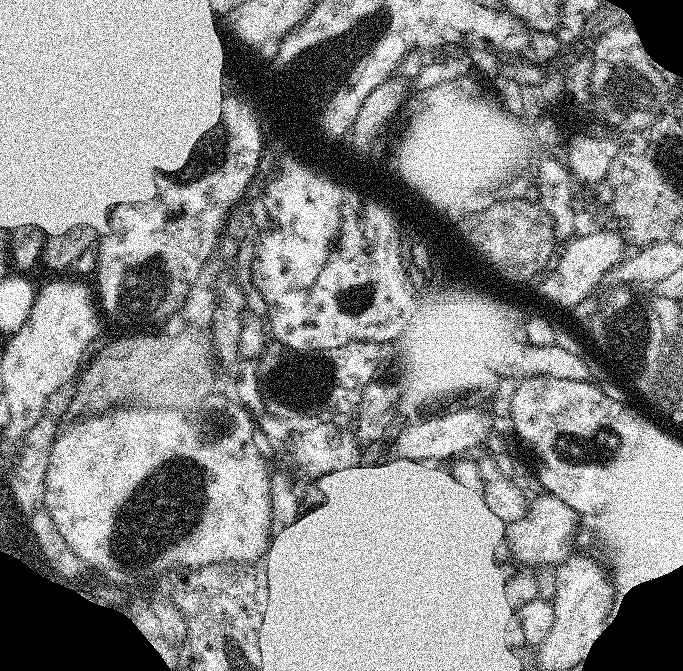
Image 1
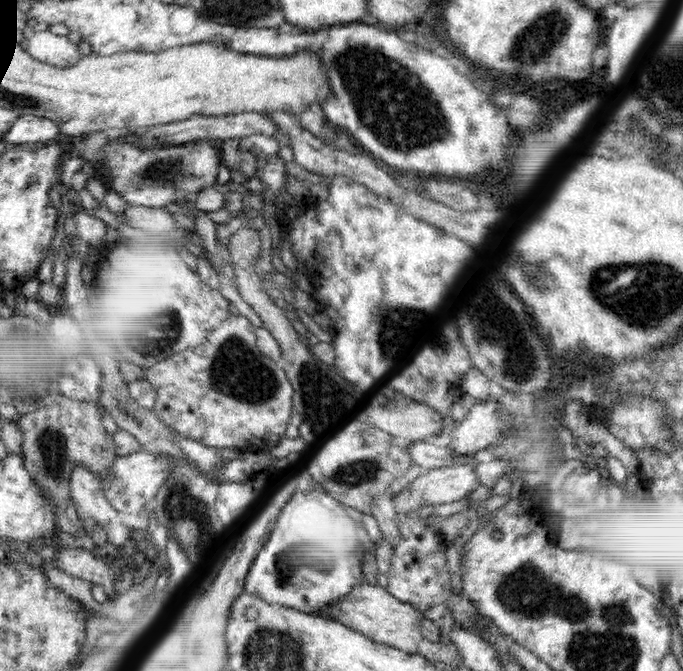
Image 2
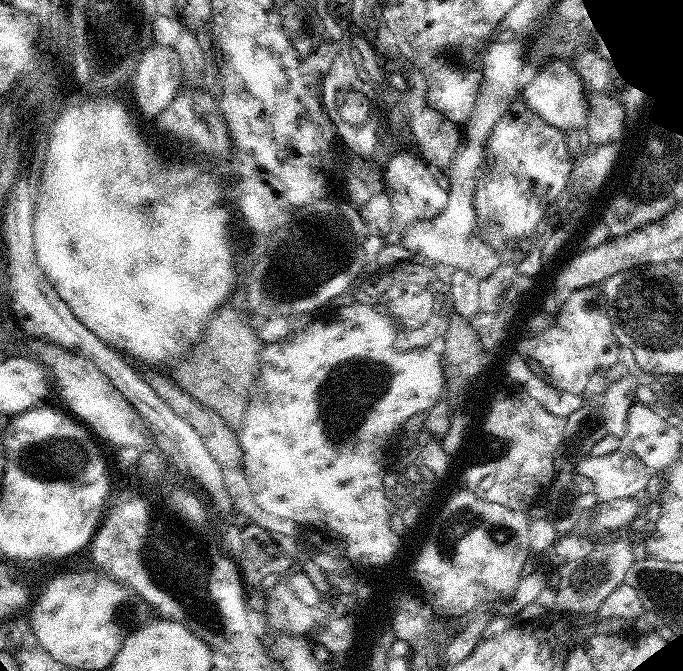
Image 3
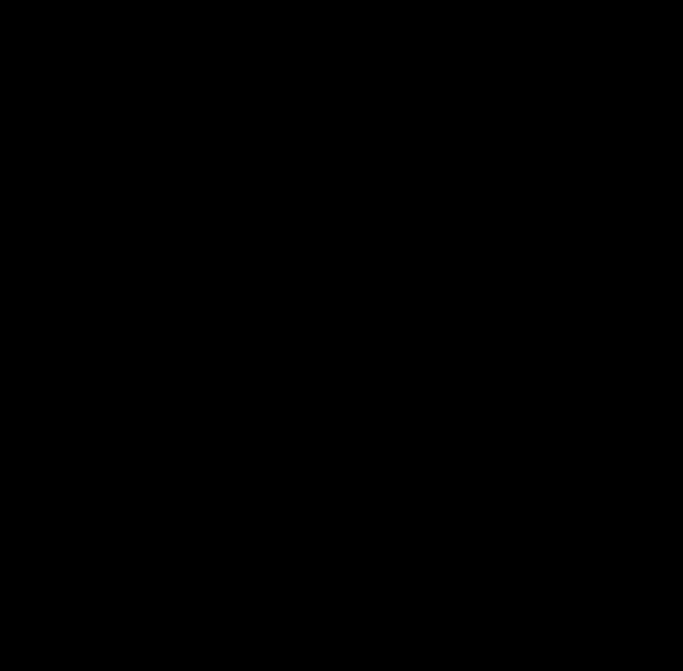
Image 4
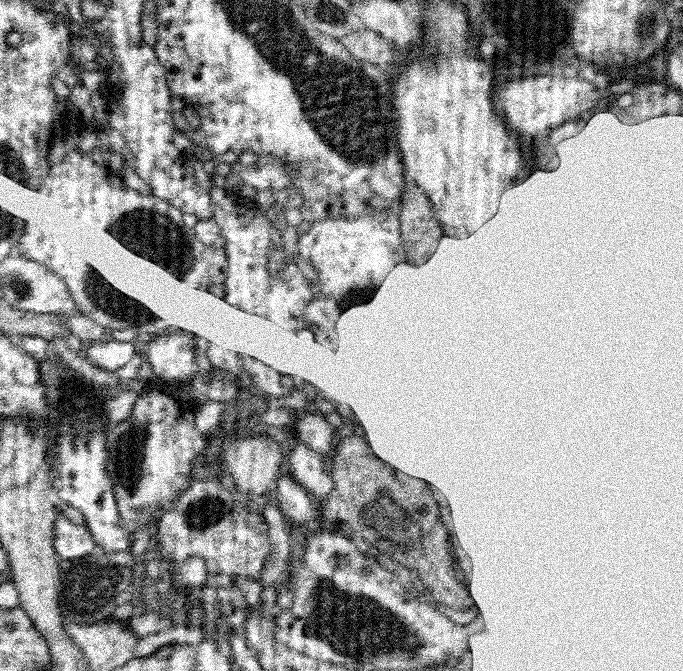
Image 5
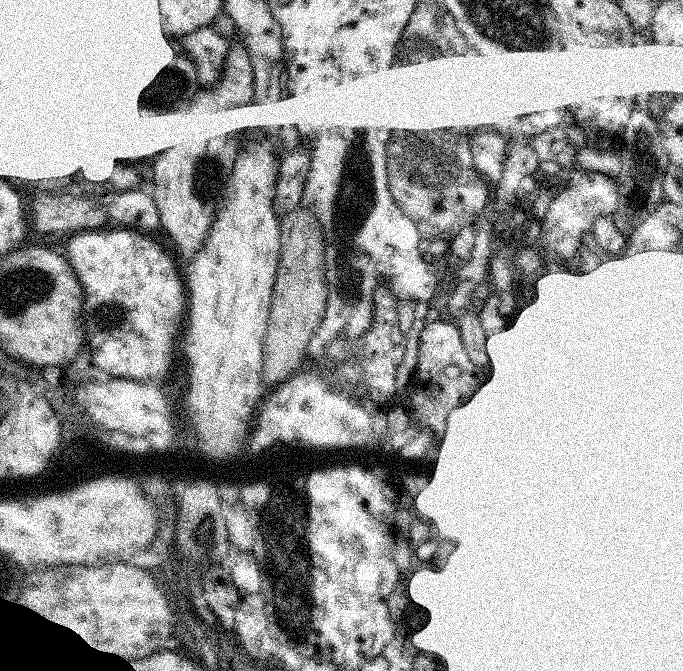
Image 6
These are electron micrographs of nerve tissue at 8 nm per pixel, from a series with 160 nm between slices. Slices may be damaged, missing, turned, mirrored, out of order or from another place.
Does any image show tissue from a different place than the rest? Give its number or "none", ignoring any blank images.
none

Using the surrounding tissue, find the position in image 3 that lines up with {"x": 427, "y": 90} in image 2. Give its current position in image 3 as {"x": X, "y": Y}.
{"x": 142, "y": 511}

